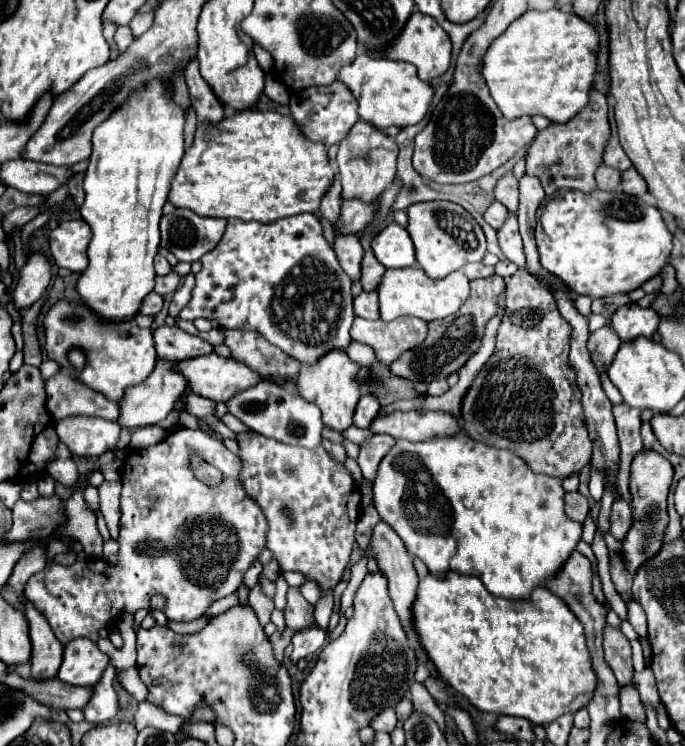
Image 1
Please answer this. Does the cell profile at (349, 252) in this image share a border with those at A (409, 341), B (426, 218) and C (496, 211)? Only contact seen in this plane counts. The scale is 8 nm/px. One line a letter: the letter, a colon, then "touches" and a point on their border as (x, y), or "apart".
A: apart
B: apart
C: apart

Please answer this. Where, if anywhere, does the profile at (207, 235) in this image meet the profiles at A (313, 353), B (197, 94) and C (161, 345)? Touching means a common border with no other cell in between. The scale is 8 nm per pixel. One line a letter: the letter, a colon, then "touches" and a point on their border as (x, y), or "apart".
A: touches (218, 242)
B: apart
C: apart

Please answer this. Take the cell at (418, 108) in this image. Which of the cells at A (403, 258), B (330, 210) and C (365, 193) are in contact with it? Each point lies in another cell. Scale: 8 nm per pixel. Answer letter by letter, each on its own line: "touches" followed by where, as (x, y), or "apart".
A: apart
B: apart
C: touches (370, 126)

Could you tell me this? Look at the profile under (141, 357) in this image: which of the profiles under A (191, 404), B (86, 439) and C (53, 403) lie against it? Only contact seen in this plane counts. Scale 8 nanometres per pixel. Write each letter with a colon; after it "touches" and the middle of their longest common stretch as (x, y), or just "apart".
A: apart
B: apart
C: touches (87, 386)

